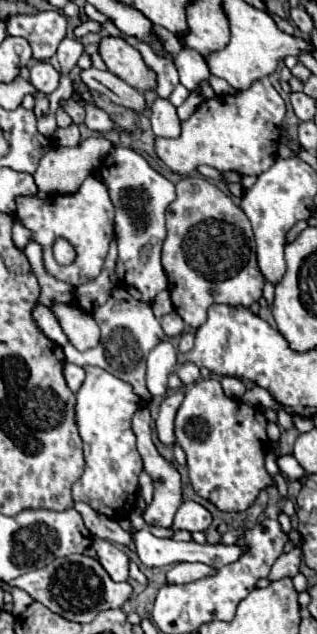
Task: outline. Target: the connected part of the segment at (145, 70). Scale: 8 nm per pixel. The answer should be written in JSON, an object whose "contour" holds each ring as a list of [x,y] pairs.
{"contour":[[[102,37],[100,55],[114,75],[122,81],[130,83],[138,91],[154,91],[156,89],[156,73],[144,63],[140,51],[132,47],[122,37]]]}

